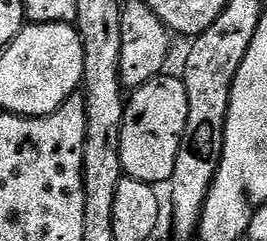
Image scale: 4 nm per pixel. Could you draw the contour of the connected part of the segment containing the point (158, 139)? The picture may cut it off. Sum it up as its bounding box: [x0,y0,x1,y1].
[122,73,190,185]

